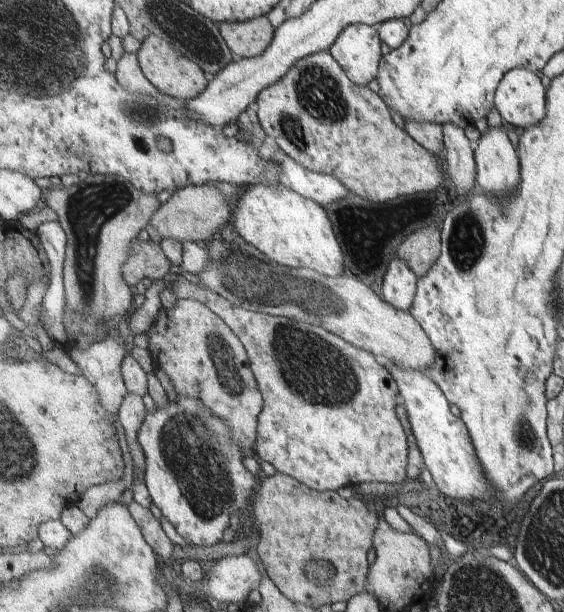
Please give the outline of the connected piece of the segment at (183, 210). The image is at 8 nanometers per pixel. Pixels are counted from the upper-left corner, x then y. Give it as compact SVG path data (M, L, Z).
M211 184L186 186L175 191L167 203L159 208L159 211L152 217L151 224L158 227L164 239L176 239L183 243L191 241L205 246L213 241L215 233L223 229L227 223L233 224L234 213L231 205L227 203L227 197L223 195L219 187Z

